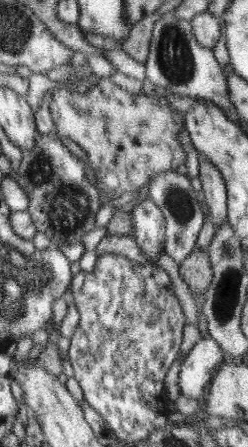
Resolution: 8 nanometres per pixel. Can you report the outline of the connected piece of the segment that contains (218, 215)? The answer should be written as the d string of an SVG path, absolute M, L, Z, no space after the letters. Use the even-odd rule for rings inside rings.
M200 162L199 171L198 178L201 180L203 195L211 212L214 228L217 230L218 225L228 219L225 181L217 167L209 162Z

